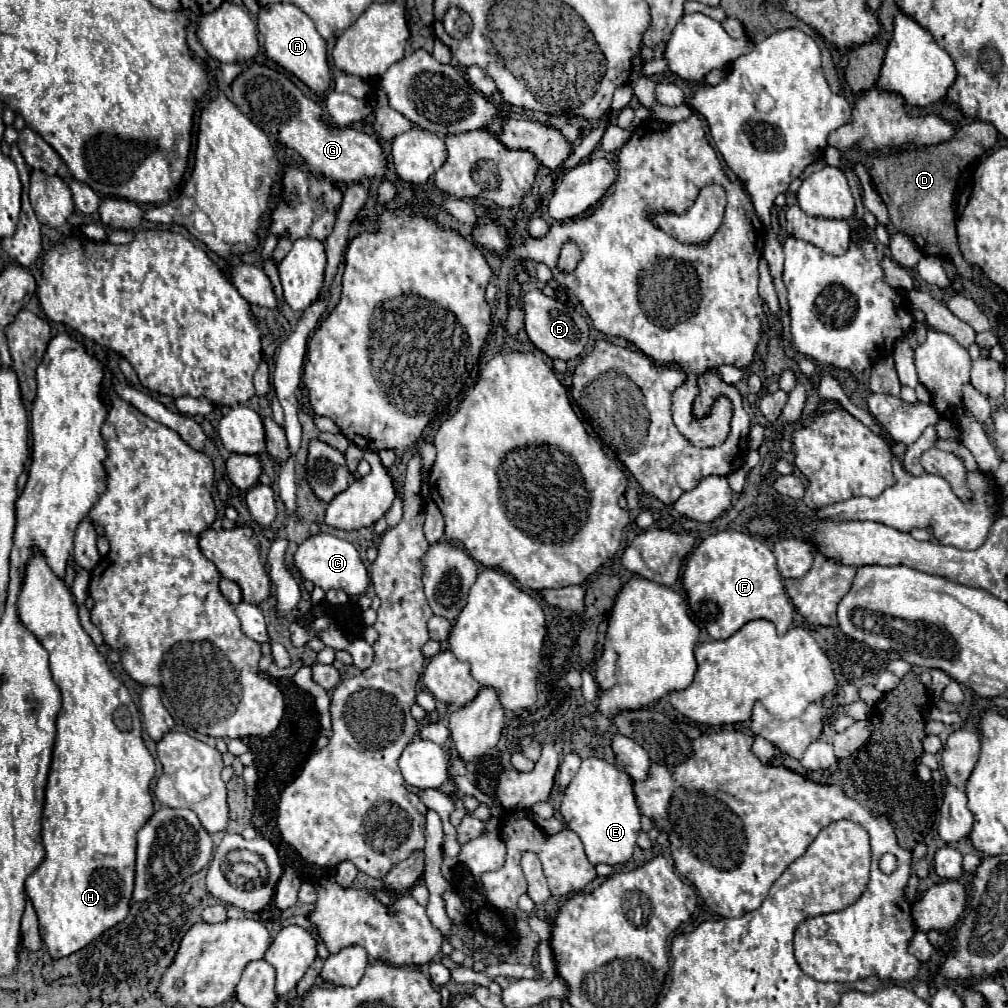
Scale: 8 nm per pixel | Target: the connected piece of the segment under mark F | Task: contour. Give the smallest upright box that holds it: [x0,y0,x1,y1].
[684,529,794,639]

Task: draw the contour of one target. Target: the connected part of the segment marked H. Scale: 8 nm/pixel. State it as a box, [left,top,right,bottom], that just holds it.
[18,553,156,959]

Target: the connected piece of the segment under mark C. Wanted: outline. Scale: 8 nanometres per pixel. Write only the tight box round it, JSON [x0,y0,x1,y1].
[294,533,370,597]

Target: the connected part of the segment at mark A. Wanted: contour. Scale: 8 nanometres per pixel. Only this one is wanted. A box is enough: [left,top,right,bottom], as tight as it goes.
[258,3,330,93]

